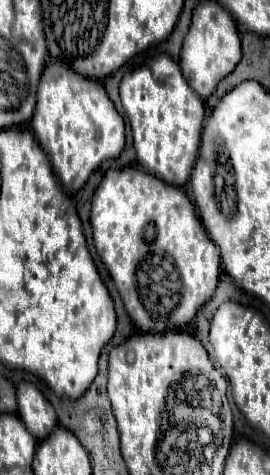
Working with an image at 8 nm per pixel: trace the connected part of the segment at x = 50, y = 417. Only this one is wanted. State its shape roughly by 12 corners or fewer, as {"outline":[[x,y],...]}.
{"outline":[[19,383],[19,419],[37,439],[57,427],[53,405],[33,383]]}

